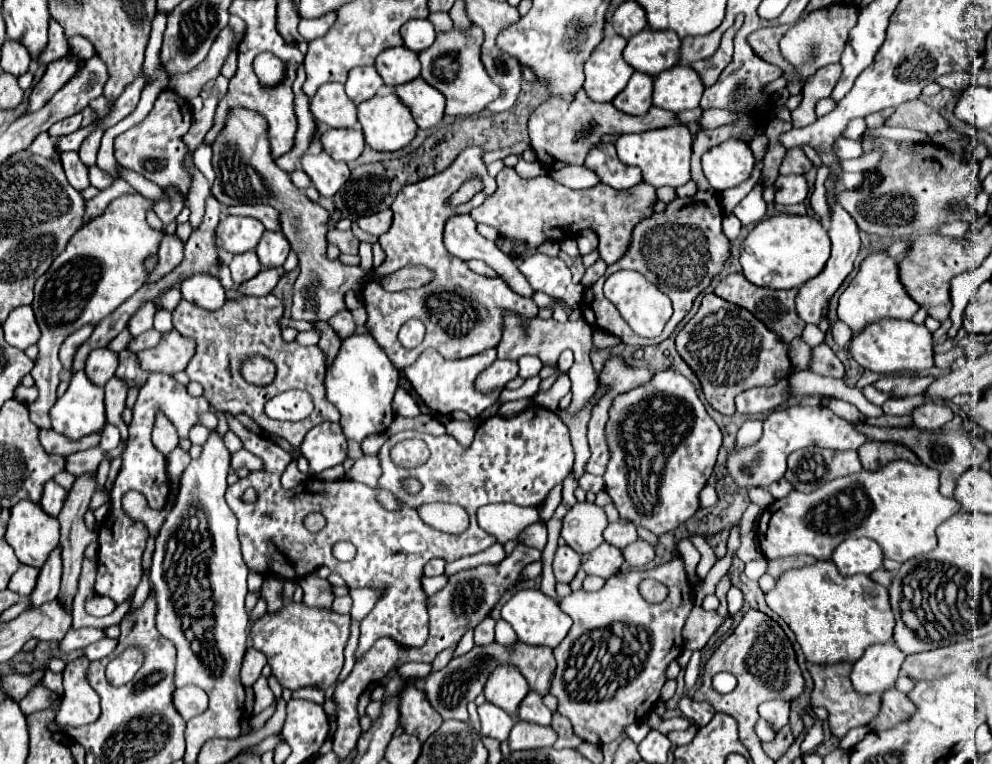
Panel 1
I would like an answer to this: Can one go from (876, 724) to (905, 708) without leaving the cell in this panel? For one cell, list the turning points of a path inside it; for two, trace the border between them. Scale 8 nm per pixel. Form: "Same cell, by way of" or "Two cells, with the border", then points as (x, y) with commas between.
Same cell, by way of (890, 723)

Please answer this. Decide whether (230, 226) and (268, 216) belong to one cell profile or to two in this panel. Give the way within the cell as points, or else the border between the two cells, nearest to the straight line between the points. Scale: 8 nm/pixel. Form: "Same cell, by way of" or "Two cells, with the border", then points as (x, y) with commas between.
Two cells, with the border (225, 214), (243, 217), (253, 217), (253, 219), (258, 219), (263, 224), (263, 227), (265, 227), (266, 230)

